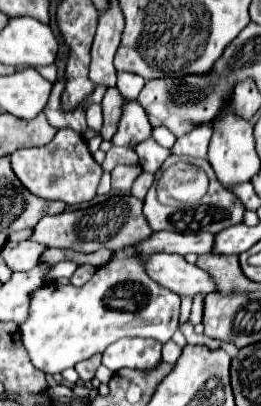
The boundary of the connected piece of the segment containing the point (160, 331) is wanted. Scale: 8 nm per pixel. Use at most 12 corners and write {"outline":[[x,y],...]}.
{"outline":[[137,259],[81,287],[49,283],[21,327],[57,375],[123,337],[239,348],[179,321],[179,295]]}

